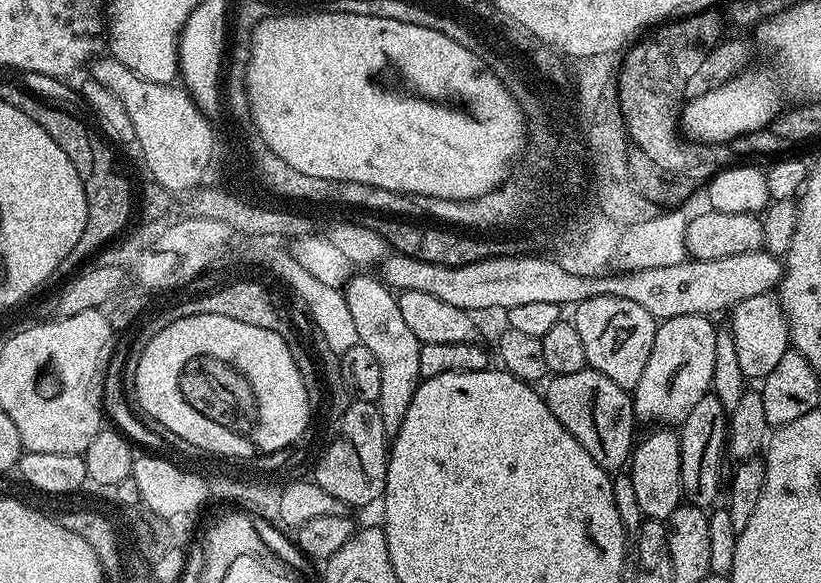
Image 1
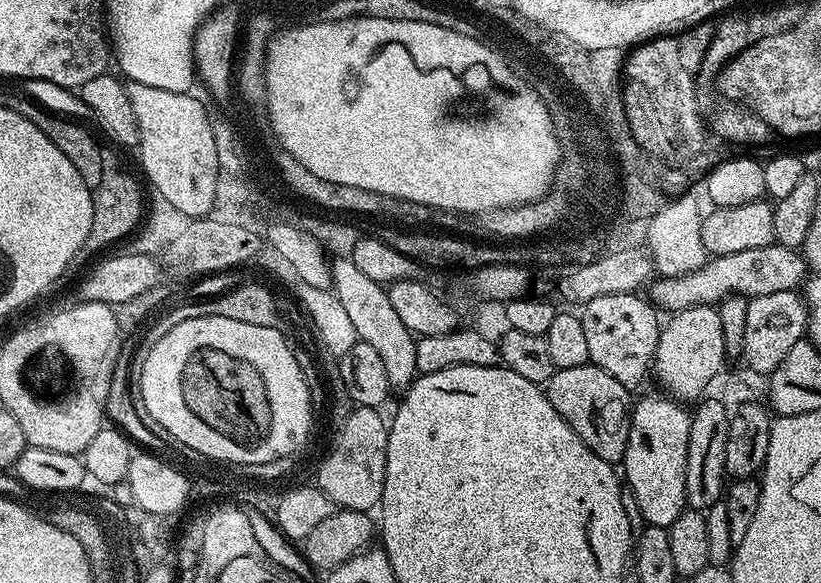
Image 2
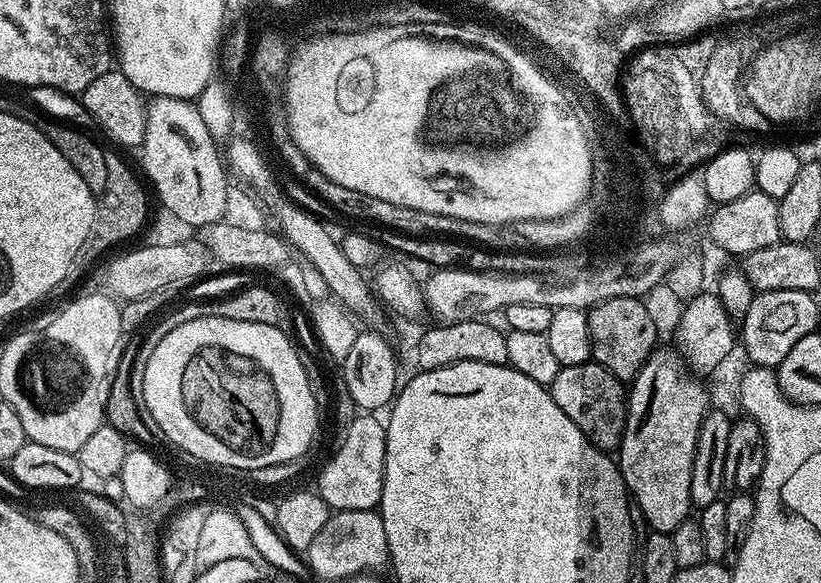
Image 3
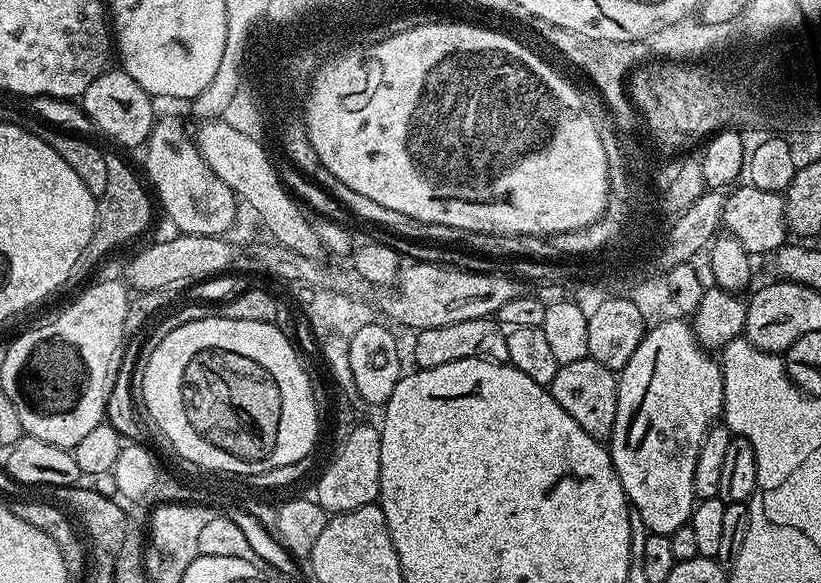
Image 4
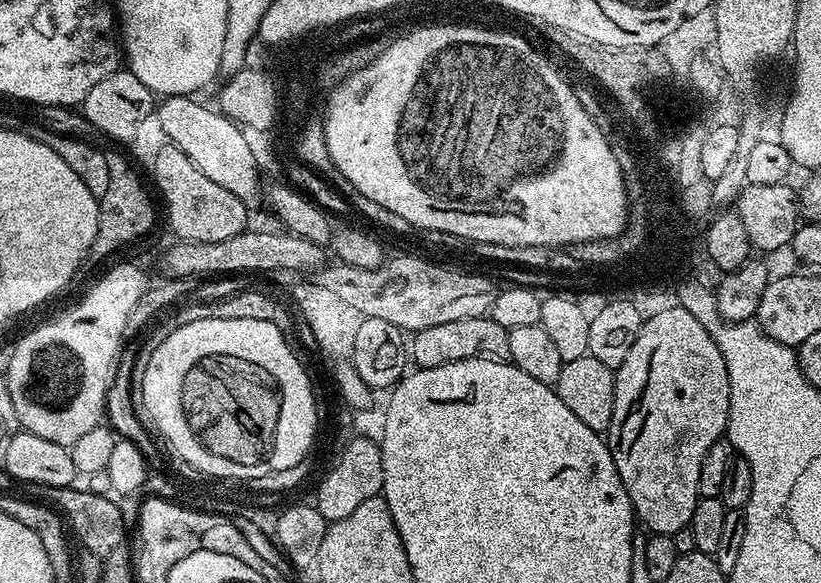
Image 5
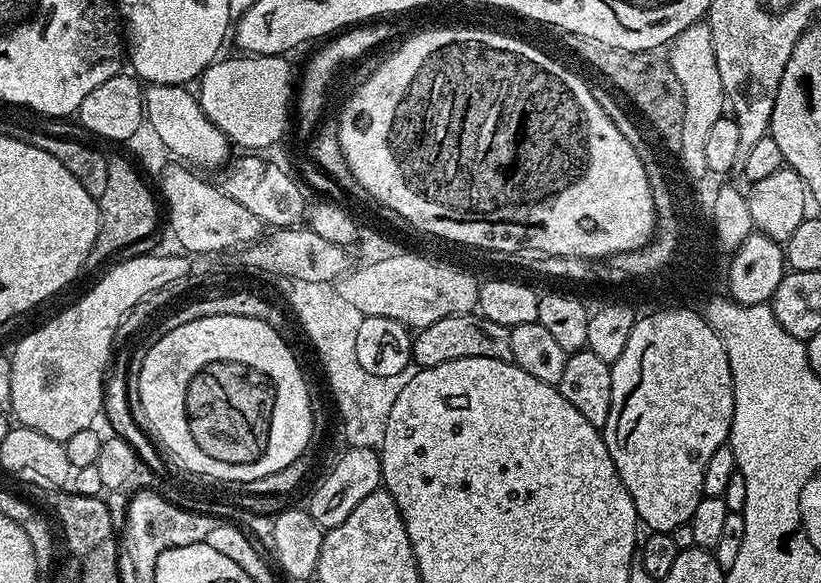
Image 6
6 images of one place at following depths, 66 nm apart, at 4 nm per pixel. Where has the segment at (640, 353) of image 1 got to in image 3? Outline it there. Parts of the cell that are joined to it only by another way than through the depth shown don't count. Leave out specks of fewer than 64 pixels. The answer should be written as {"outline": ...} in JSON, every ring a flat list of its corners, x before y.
{"outline":[[612,297,596,305,588,312,592,360,601,364,621,382,630,382,657,347,658,333,643,299,634,297]]}

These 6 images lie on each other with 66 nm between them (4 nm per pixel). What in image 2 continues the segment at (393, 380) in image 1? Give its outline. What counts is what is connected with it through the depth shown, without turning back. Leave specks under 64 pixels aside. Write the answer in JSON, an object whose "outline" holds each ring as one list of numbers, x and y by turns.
{"outline":[[336,258,331,261,332,286,331,291,336,293,338,301,342,302,346,315,354,324,357,337,363,343,374,346,382,358,382,366,386,369,386,382,389,389,407,390,416,379,416,363,414,362,414,350,417,337,410,330,406,330,402,318,394,310,388,297,388,289,385,285,374,282,350,258]]}

